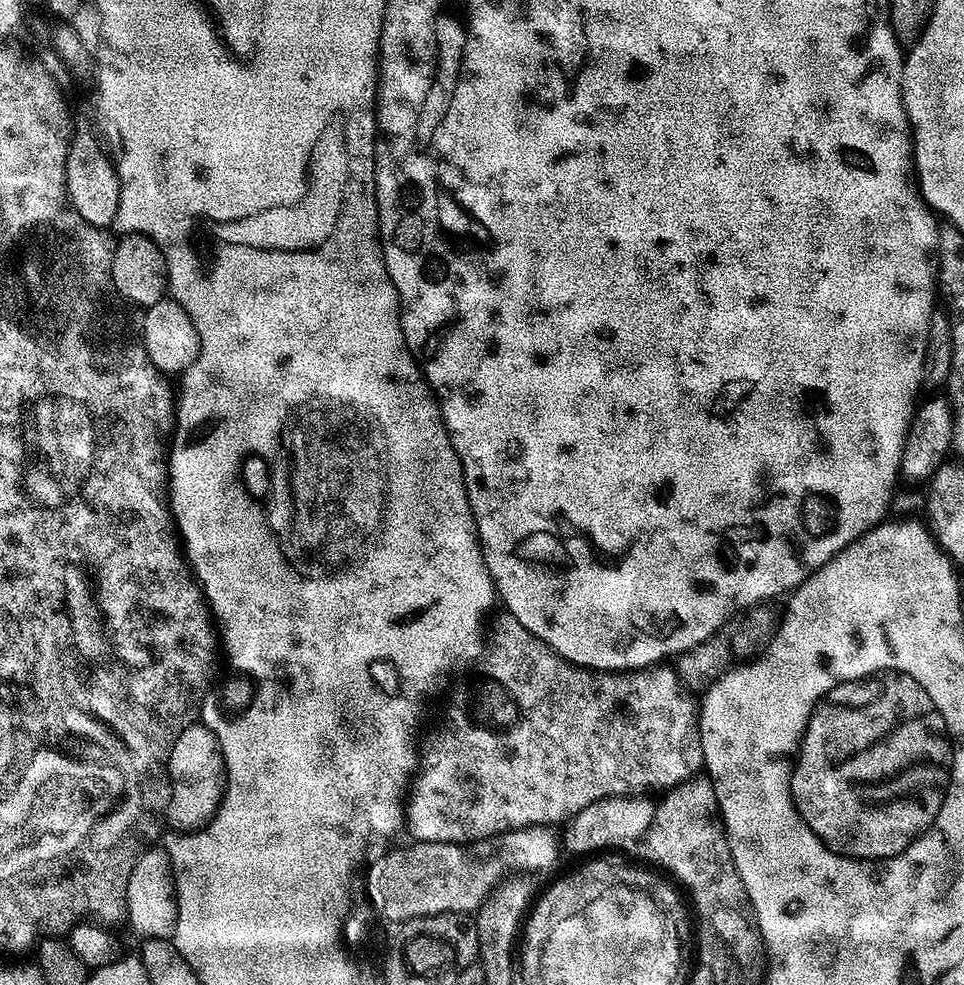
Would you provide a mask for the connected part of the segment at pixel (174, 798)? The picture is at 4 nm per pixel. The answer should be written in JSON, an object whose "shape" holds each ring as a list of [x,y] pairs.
{"shape":[[[188,724],[174,742],[168,759],[169,796],[165,823],[175,832],[200,831],[215,816],[226,777],[217,738],[203,724]]]}

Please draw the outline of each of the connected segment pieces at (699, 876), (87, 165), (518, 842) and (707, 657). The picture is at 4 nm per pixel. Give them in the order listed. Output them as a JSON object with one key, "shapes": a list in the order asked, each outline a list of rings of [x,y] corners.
{"shapes":[[[[693,778],[667,791],[665,796],[664,801],[655,805],[656,813],[638,842],[638,852],[649,860],[649,865],[657,864],[657,869],[665,868],[673,872],[688,887],[690,896],[700,896],[700,900],[716,900],[716,892],[720,892],[720,888],[728,888],[728,884],[712,884],[712,880],[720,880],[720,872],[716,872],[716,876],[708,876],[708,872],[716,868],[716,864],[708,864],[708,852],[720,852],[724,860],[732,855],[712,781]]],[[[88,130],[73,133],[64,166],[68,200],[80,218],[96,228],[111,227],[115,221],[118,202],[121,200],[120,179],[113,159],[106,156],[97,138]]],[[[548,826],[539,828],[516,828],[512,832],[499,832],[496,836],[491,836],[485,840],[474,840],[471,842],[453,842],[450,840],[418,840],[408,842],[405,848],[392,848],[385,856],[380,857],[374,864],[369,863],[368,868],[368,900],[372,903],[372,908],[384,920],[396,920],[403,922],[405,920],[416,920],[419,916],[443,916],[445,914],[472,914],[475,913],[484,901],[501,887],[504,876],[511,872],[544,872],[547,868],[552,868],[556,864],[556,859],[562,856],[561,849],[558,847],[558,840],[552,837],[553,829]]],[[[753,606],[737,612],[732,619],[727,620],[716,634],[706,642],[694,646],[690,652],[682,652],[675,657],[674,667],[676,677],[687,691],[693,694],[703,693],[708,685],[720,679],[725,671],[737,662],[748,662],[760,655],[768,643],[772,641],[774,629],[777,627],[777,617],[772,617],[768,606]]]]}

